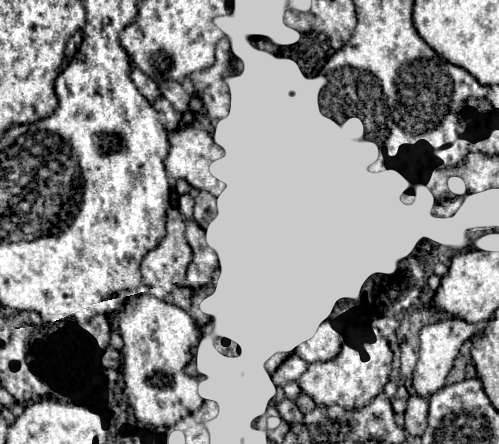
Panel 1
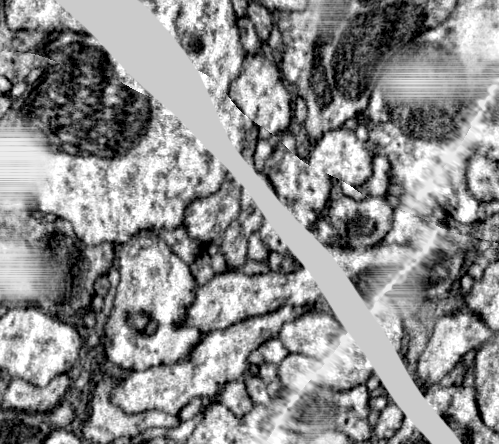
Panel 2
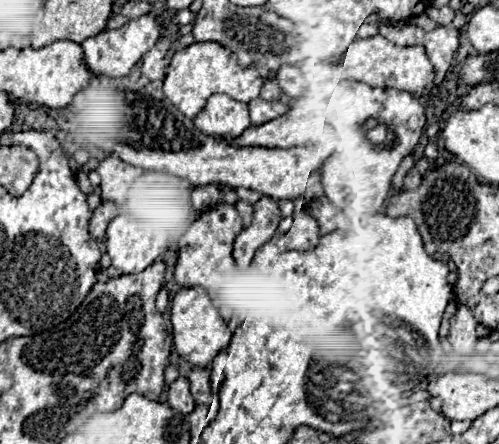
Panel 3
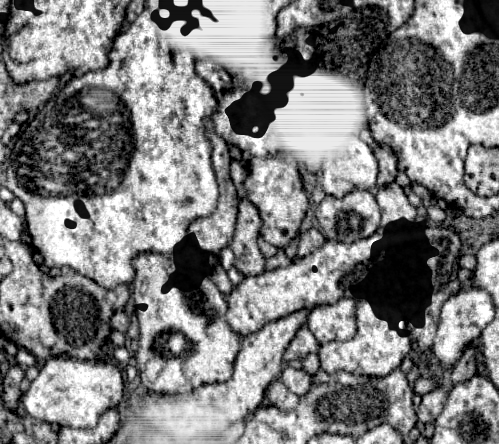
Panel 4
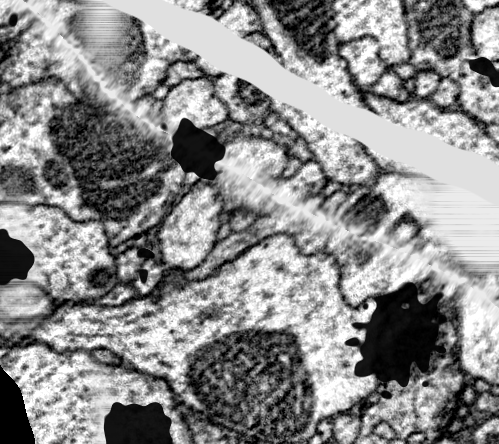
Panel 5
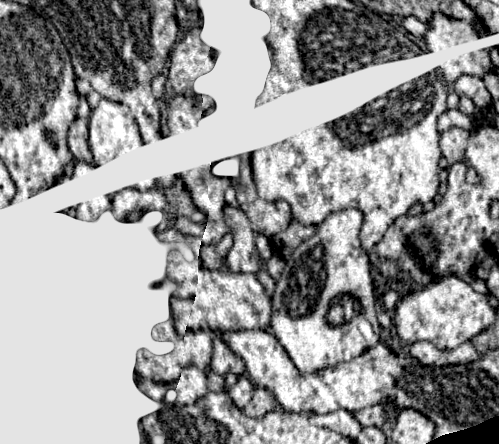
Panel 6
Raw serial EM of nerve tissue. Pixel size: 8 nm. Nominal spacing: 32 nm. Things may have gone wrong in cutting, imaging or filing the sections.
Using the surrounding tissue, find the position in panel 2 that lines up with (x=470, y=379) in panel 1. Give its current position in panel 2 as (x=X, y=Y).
(x=468, y=384)

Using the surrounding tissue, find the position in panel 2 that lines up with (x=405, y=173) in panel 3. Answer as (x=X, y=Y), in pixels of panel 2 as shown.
(x=107, y=290)

